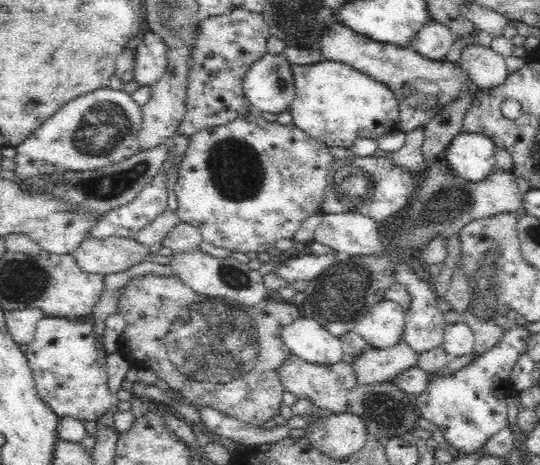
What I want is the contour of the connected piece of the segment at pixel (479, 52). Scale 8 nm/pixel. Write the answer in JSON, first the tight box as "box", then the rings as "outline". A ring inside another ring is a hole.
{"box":[459,45,508,91],"outline":[[[467,45],[459,64],[475,82],[475,87],[483,91],[499,87],[508,76],[506,57],[483,45]]]}

